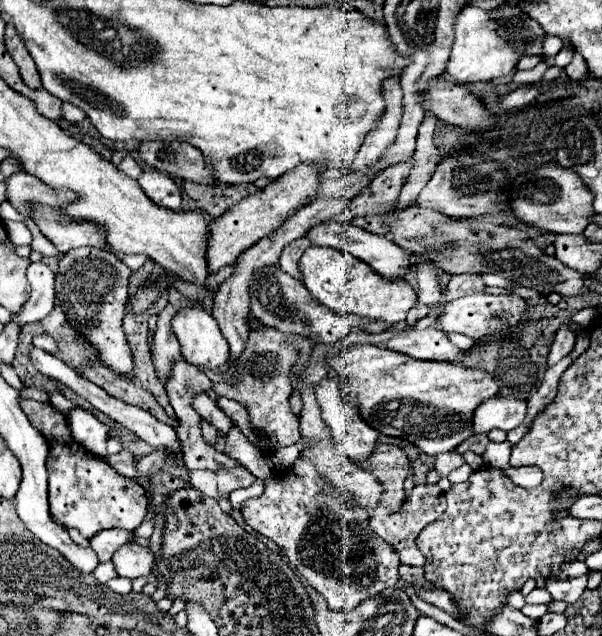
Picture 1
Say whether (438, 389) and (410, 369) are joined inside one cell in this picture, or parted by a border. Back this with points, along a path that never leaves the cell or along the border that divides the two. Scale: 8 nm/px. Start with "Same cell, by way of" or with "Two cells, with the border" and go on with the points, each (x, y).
Same cell, by way of (421, 396)

